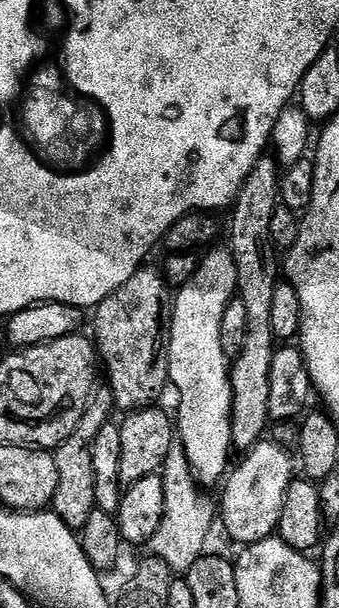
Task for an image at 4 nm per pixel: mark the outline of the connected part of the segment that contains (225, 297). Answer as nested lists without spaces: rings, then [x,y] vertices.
[[[224,251],[222,254],[216,254],[209,262],[207,259],[201,260],[200,268],[196,270],[190,282],[175,292],[172,304],[172,330],[168,332],[168,381],[174,388],[174,391],[176,387],[176,395],[180,398],[180,404],[177,405],[176,411],[174,410],[174,427],[178,432],[179,446],[183,447],[188,458],[192,476],[201,485],[216,482],[219,484],[229,470],[230,462],[228,463],[228,458],[234,455],[234,448],[232,446],[232,377],[230,374],[229,356],[225,355],[222,349],[222,313],[226,313],[226,305],[236,294],[236,266],[234,265],[234,257],[231,255],[231,252]]]

